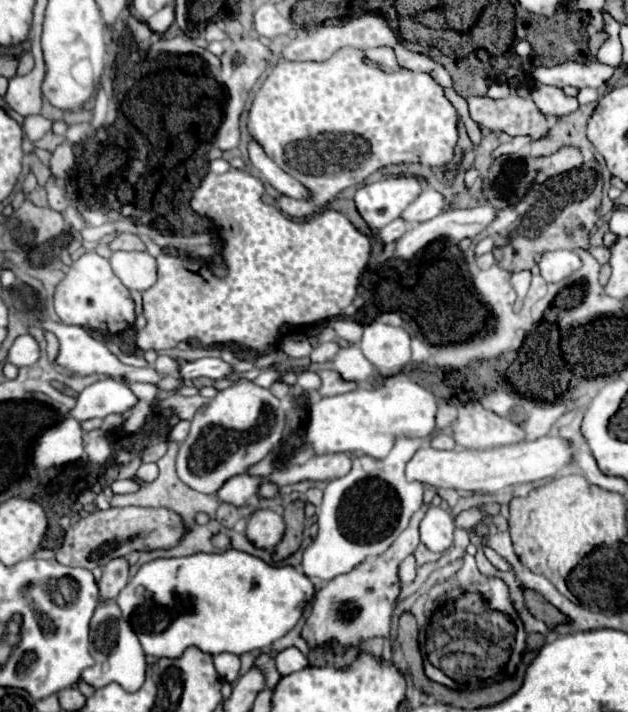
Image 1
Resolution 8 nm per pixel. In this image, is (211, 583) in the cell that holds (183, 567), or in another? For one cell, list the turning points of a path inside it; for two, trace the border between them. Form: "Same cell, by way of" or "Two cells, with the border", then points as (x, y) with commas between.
Same cell, by way of (197, 580)

